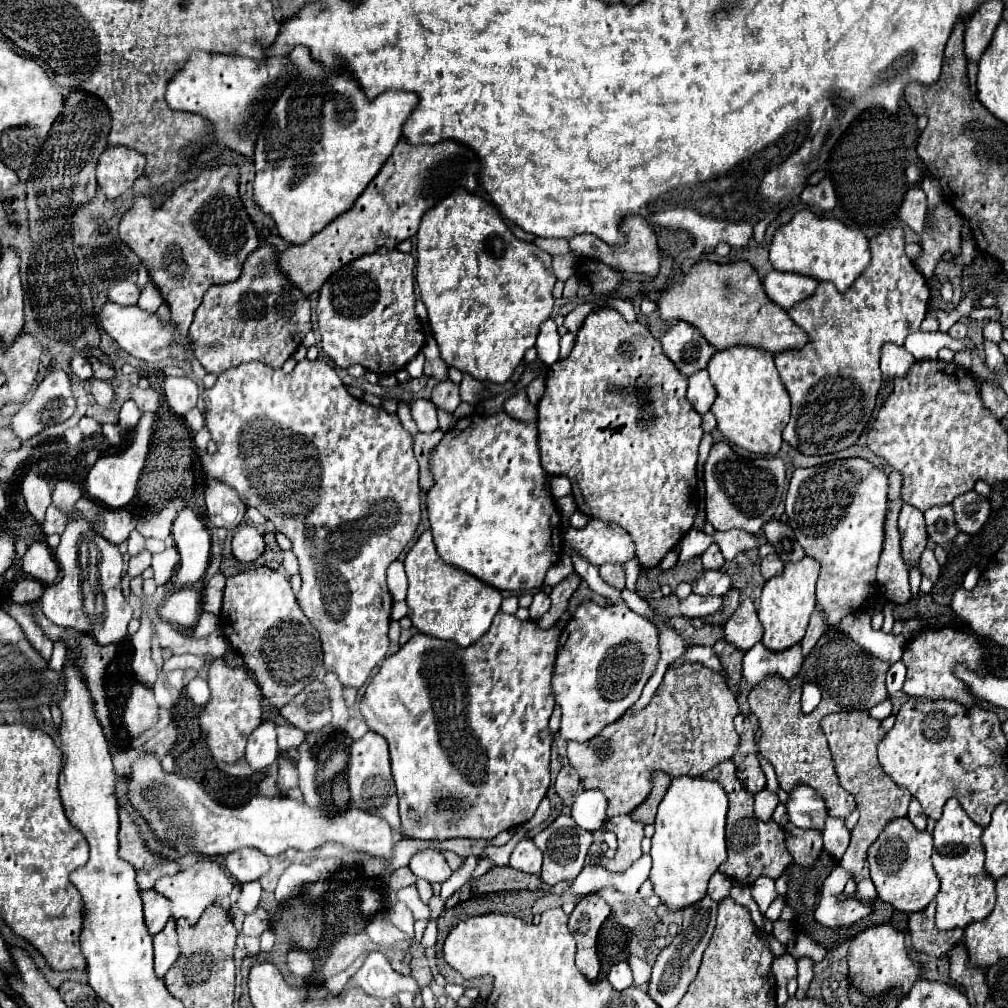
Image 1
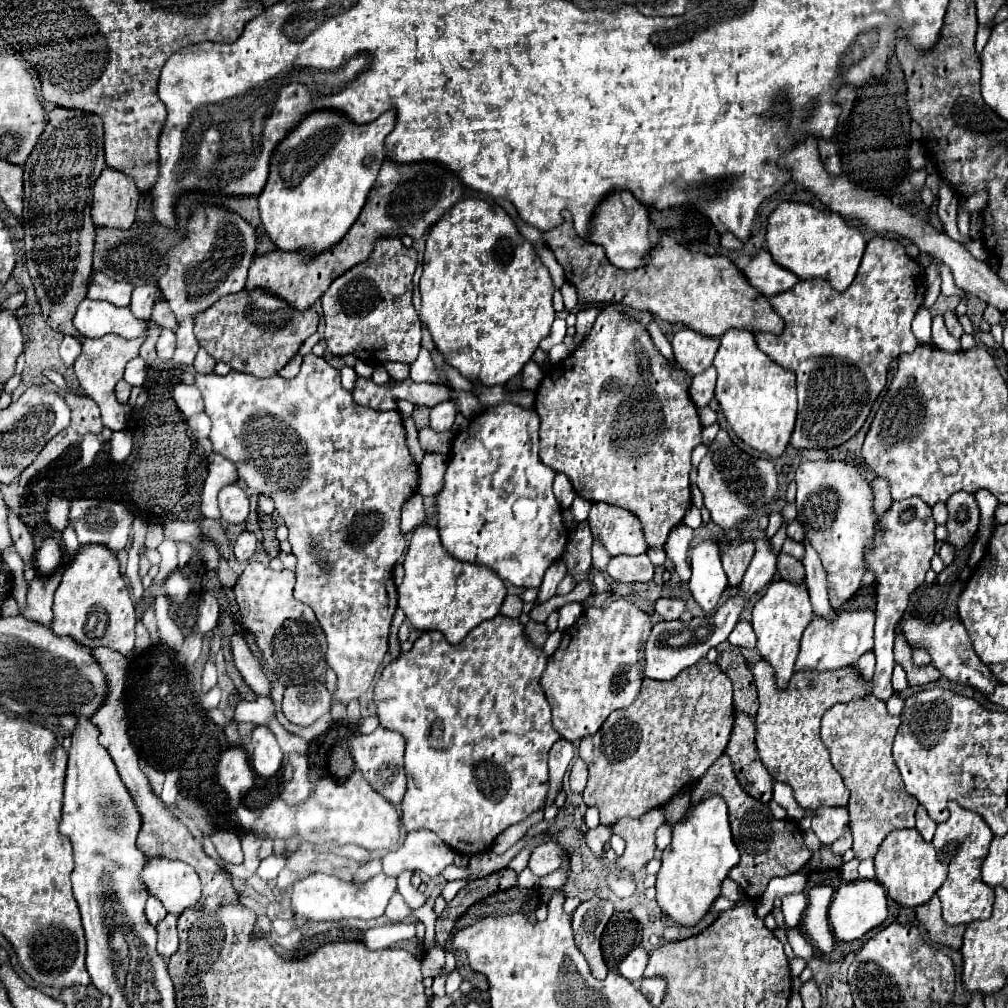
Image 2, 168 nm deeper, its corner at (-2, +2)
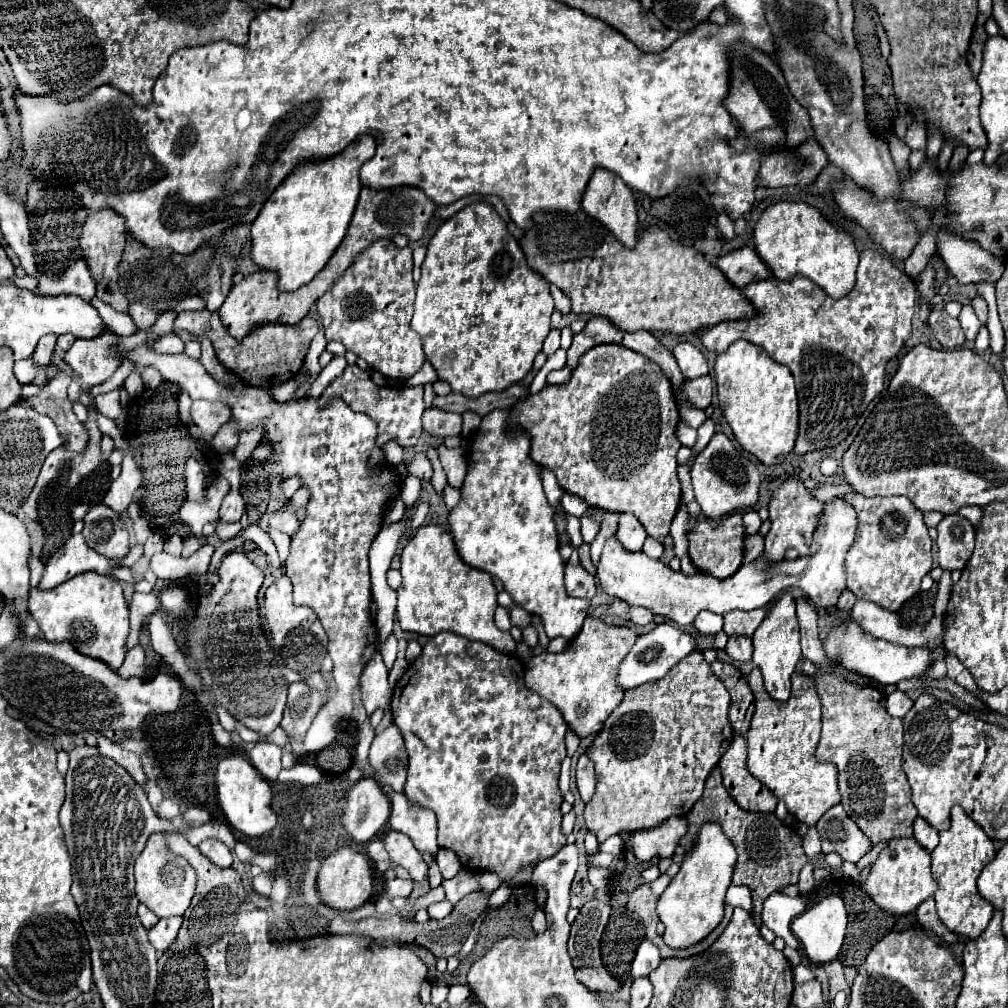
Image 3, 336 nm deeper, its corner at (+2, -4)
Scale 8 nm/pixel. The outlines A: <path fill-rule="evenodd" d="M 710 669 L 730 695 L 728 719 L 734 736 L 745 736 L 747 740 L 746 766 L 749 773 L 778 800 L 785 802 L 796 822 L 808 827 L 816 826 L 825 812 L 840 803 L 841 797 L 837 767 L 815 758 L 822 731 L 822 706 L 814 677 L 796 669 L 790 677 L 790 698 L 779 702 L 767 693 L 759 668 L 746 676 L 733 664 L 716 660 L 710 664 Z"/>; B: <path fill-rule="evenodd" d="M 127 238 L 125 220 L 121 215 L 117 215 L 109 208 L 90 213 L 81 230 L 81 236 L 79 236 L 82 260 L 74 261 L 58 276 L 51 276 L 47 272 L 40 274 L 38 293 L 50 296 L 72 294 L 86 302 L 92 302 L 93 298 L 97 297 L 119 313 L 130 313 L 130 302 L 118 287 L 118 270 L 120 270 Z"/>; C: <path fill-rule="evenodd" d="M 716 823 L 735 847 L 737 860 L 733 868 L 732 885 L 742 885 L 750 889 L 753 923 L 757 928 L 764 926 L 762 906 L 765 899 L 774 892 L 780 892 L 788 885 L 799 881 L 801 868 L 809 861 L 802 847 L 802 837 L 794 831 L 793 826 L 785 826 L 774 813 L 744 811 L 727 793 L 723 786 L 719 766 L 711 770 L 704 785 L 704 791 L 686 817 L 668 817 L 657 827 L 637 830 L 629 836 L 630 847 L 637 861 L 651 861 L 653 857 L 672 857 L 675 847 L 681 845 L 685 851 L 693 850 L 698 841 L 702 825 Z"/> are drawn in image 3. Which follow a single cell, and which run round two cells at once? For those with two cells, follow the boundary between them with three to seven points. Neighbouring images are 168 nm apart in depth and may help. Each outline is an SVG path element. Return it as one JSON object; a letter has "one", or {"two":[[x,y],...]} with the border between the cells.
{"A":{"two":[[747,676],[747,684],[753,696],[754,709],[750,724],[743,735]]},"B":{"two":[[82,260],[85,261],[94,282],[96,296]]},"C":{"two":[[686,817],[687,829],[679,840],[679,844]]}}

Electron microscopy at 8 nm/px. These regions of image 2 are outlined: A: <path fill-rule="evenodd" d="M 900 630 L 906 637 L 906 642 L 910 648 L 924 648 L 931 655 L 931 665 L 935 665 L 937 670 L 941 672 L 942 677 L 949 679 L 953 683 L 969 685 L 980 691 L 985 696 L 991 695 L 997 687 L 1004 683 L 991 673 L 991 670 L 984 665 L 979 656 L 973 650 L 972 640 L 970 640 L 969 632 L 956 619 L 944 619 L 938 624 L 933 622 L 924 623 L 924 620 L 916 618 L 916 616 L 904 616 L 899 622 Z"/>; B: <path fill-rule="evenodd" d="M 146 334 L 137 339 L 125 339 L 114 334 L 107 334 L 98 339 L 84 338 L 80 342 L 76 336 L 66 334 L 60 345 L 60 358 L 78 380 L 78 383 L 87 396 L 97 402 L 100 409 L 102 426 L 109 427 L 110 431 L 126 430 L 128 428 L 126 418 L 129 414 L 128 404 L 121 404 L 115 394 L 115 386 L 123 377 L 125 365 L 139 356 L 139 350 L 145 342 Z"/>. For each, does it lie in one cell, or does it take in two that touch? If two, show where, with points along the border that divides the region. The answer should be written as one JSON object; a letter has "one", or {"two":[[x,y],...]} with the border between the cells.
{"A":"one","B":{"two":[[82,342],[81,351],[71,367],[71,371]]}}

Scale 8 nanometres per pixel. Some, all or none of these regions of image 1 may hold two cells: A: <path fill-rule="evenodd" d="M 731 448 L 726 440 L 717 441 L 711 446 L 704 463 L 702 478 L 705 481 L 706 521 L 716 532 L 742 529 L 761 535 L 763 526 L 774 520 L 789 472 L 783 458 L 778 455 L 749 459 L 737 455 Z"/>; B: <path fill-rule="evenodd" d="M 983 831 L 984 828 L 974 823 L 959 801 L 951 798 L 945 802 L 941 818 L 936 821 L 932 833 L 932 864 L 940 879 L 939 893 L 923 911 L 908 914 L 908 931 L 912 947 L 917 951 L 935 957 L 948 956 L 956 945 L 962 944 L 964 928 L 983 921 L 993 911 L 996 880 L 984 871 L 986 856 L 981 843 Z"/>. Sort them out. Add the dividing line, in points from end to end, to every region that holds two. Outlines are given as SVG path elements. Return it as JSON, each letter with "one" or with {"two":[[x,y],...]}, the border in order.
{"A":"one","B":{"two":[[935,901],[934,924],[939,929],[956,927],[963,929]]}}

